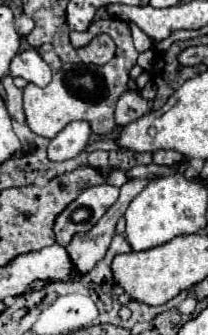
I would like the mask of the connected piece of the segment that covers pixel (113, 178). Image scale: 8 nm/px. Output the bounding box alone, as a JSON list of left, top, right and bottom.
[106,169,130,187]

